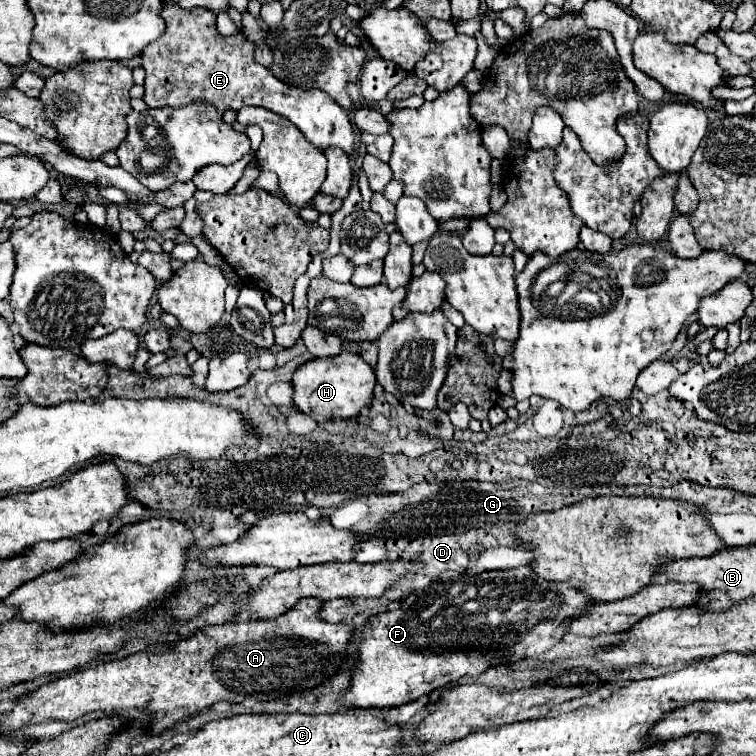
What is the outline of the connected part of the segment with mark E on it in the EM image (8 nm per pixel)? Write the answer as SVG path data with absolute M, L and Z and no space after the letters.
M163 3L161 17L165 17L167 23L165 33L141 53L141 65L145 69L143 101L149 107L181 107L197 99L215 103L219 111L239 111L245 105L265 107L295 123L317 149L339 147L347 155L353 153L353 123L349 115L333 103L331 95L325 95L325 91L301 91L275 79L267 67L255 63L253 43L243 31L229 37L221 35L215 29L215 13L205 7L181 9L175 3Z

